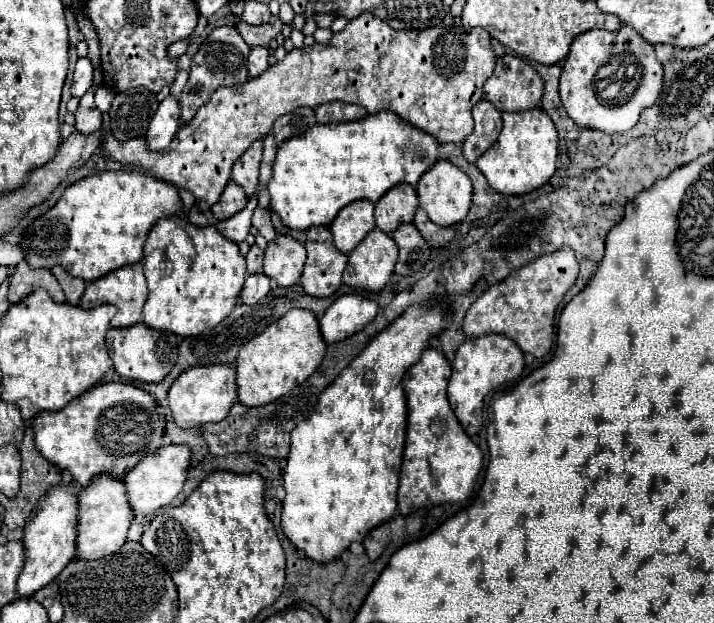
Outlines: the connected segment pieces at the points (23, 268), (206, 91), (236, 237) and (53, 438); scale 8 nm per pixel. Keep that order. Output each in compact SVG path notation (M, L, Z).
M20 262L14 270L14 274L10 276L8 300L16 304L22 298L26 298L28 294L32 294L36 288L44 288L44 290L48 290L52 300L64 302L64 292L62 292L58 280L54 278L54 274L50 270L44 270L44 268L34 270L26 262Z
M218 26L214 28L204 42L200 44L198 52L192 58L192 70L190 70L190 78L180 94L180 120L188 122L196 110L206 104L212 96L212 92L220 86L234 86L234 84L242 84L248 80L248 54L250 54L250 46L244 42L244 38L240 36L240 32L234 26Z
M258 194L252 196L252 200L248 202L248 206L246 206L242 212L234 214L234 216L228 218L228 220L218 222L218 224L216 224L218 232L220 232L224 238L232 240L232 242L242 242L242 240L246 240L246 236L248 236L248 232L250 232L250 226L252 226L252 224L250 224L250 218L252 218L252 212L254 212L256 206L258 206Z
M124 382L96 384L88 392L72 398L62 410L36 414L30 420L30 424L34 430L36 450L44 458L48 458L48 462L56 464L60 470L68 470L74 476L74 480L80 484L80 488L84 488L98 474L122 478L146 454L158 450L162 444L162 436L164 436L164 422L160 420L158 404L154 402L154 398L148 392L144 392L142 388L132 386L132 384L124 384Z

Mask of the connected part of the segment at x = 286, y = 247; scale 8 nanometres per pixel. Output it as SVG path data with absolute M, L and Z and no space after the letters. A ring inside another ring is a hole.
M276 236L264 252L264 274L272 278L280 288L294 286L304 268L306 248L292 236Z

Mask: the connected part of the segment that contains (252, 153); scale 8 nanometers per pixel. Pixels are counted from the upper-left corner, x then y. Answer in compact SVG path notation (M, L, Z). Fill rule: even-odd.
M254 140L250 148L236 160L232 166L232 180L244 188L248 196L256 192L258 184L258 170L260 170L260 158L262 158L262 140Z

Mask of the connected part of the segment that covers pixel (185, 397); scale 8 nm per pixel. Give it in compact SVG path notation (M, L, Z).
M226 364L188 368L174 380L174 384L168 390L172 418L180 428L196 428L208 422L220 422L226 418L234 402L236 402L236 370Z

